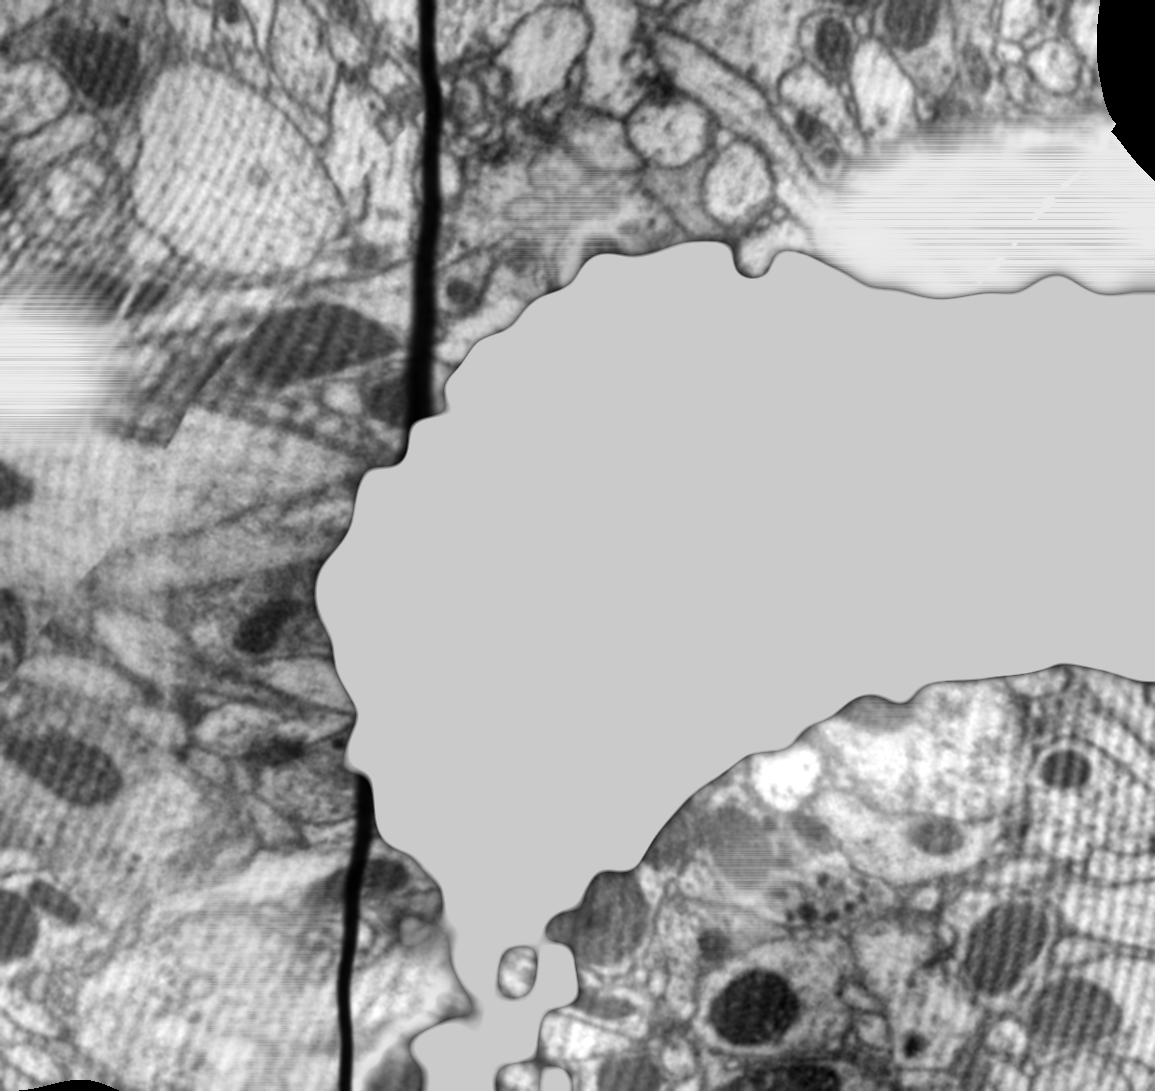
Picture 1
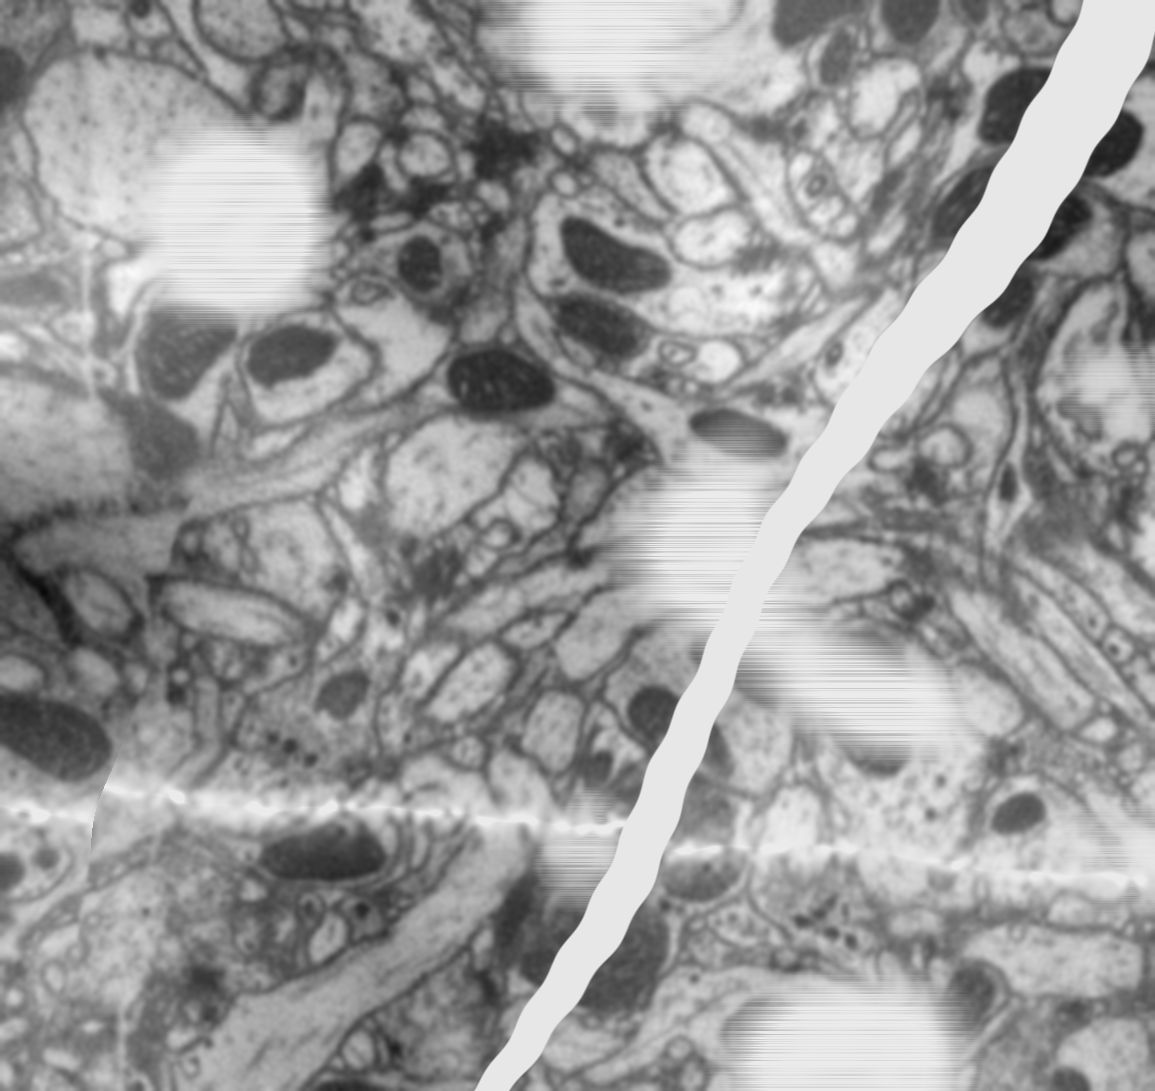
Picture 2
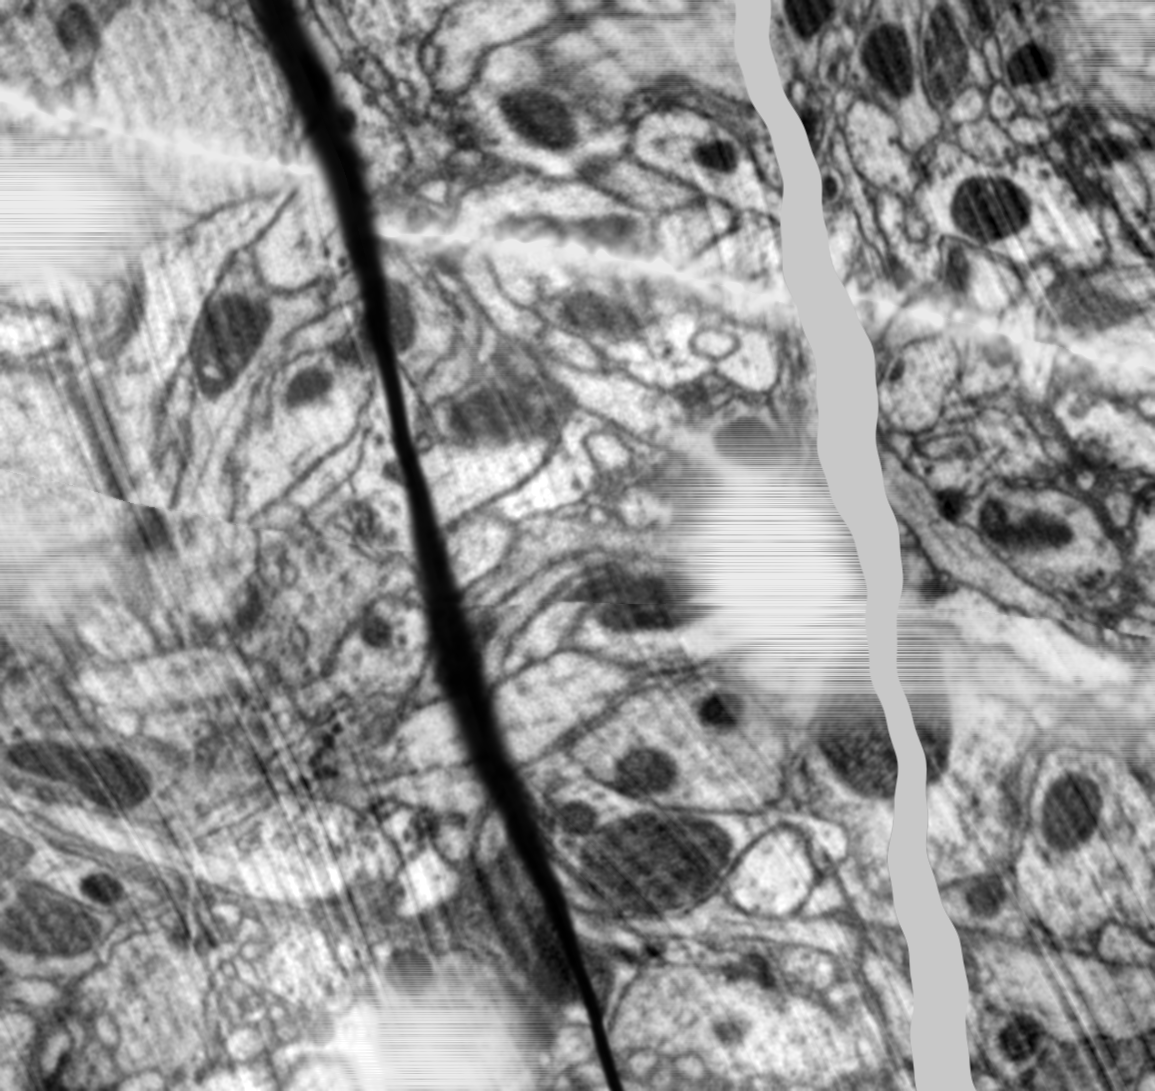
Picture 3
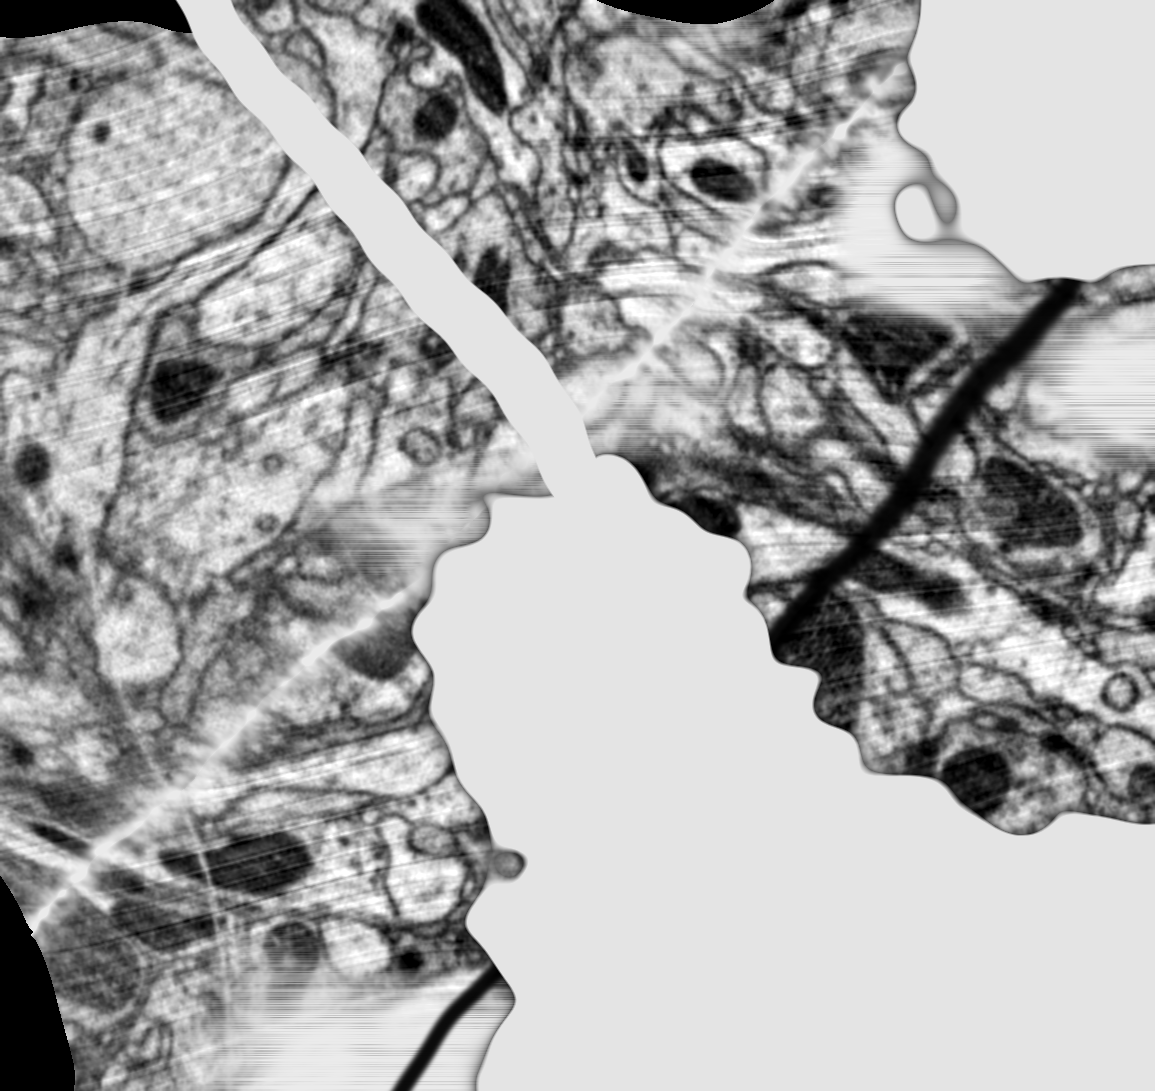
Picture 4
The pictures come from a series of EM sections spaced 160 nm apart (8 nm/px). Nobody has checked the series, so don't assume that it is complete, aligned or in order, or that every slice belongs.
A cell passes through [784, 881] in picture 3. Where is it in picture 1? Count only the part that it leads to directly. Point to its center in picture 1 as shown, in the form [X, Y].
[783, 766]

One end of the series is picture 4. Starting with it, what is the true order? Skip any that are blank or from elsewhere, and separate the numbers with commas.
4, 3, 2, 1

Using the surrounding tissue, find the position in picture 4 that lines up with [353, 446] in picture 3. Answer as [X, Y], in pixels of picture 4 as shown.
[359, 473]

